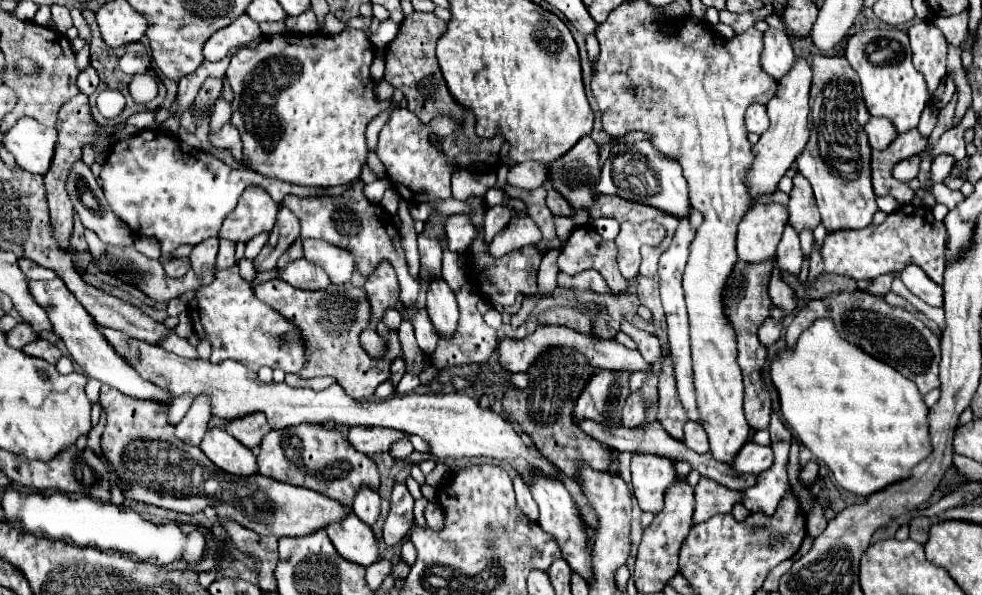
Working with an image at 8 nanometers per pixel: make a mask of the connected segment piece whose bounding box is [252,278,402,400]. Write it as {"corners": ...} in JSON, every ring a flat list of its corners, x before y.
{"corners":[[272,278,268,282,260,282,252,286,254,294,284,314,288,320,292,320,304,334,304,340,308,344,308,364,300,372,302,378,314,378,314,376,334,376,336,382,356,400,366,400,374,394,376,386,390,378,390,364,396,356,402,356,400,340,396,332,390,332,384,324,376,326,376,332,386,340,386,356,380,360,370,358,366,350,360,346,360,334,368,328,370,320,370,306,364,288,356,288,350,282,346,284,330,284,328,288,320,292,308,292,294,286,288,286,288,282,280,278]]}

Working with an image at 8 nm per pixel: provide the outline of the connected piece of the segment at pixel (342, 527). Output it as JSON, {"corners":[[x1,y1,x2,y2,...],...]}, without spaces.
{"corners":[[350,512,340,522,324,526,324,530,342,558,360,566,370,566,378,560,376,536,368,524,356,518,356,514]]}

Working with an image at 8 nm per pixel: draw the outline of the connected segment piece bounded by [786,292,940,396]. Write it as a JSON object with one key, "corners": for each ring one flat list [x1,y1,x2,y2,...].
{"corners":[[840,292,830,294,820,300,808,302,792,320,786,330,786,346,792,348,796,338,806,330,816,318,834,318,840,334,848,338,852,344,858,344,862,350,872,354,874,358,890,364,894,370,910,378,920,394,928,394,932,388,940,386,938,368,940,368,940,338,926,328,922,320,912,316,904,308,892,308,882,298,872,296,868,292]]}

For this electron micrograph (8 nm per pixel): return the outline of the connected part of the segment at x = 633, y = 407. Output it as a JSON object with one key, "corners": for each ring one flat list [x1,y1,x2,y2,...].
{"corners":[[636,390,628,396,626,400,626,406,622,410,622,424,628,426,628,428,634,428,634,426,640,426,644,420,646,420,646,412,648,412,648,402,644,400,642,392]]}

